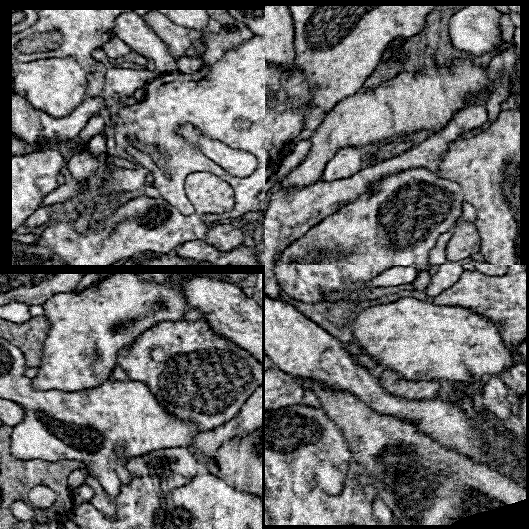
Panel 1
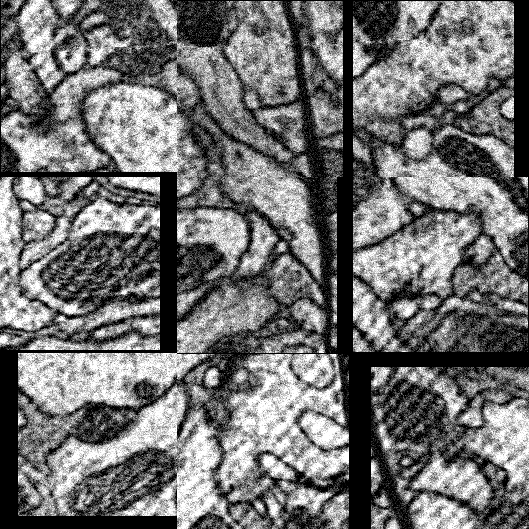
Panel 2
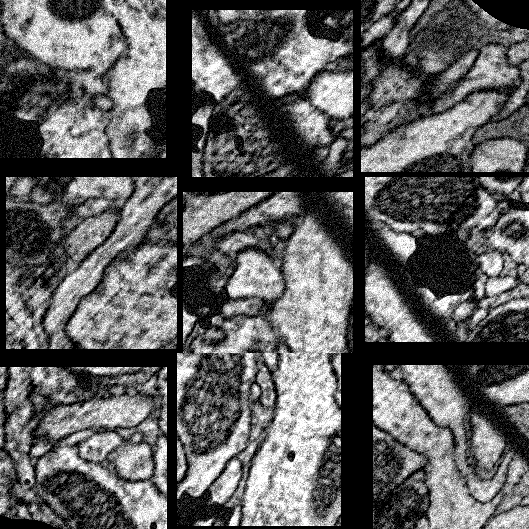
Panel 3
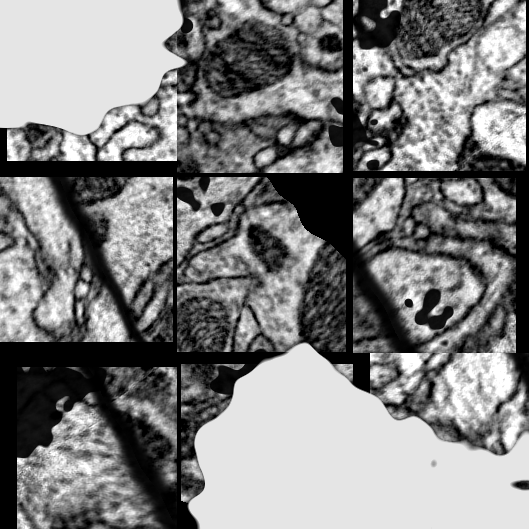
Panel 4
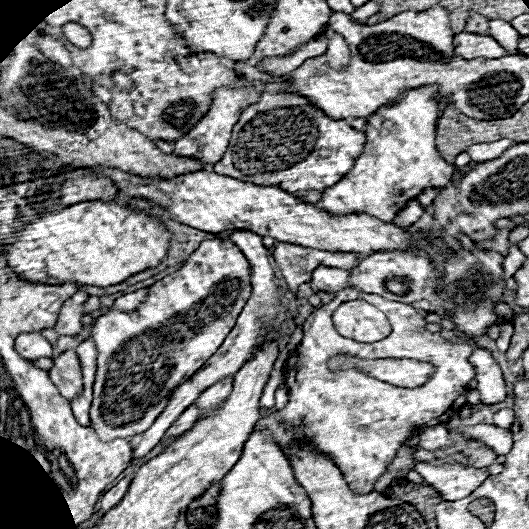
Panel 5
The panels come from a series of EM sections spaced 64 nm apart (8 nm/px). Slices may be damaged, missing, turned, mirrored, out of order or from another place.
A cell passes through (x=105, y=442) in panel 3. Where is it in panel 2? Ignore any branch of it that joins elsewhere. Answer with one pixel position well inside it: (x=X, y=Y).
(x=25, y=188)

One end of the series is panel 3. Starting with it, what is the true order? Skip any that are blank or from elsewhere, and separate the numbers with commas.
3, 4, 2, 5, 1

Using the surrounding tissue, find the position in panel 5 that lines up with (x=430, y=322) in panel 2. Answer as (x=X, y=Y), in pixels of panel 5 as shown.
(x=445, y=206)

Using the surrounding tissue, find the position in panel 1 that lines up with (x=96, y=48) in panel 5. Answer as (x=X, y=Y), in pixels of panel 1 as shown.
(x=342, y=518)

